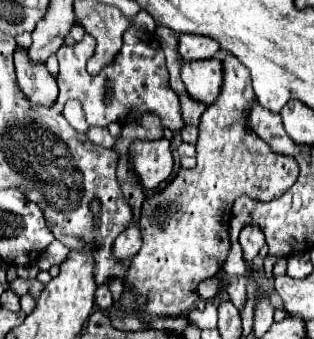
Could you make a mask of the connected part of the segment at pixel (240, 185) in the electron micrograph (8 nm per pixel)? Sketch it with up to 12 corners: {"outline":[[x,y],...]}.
{"outline":[[224,51],[194,169],[144,199],[118,305],[184,315],[230,251],[230,211],[298,163],[248,127],[248,67]]}

